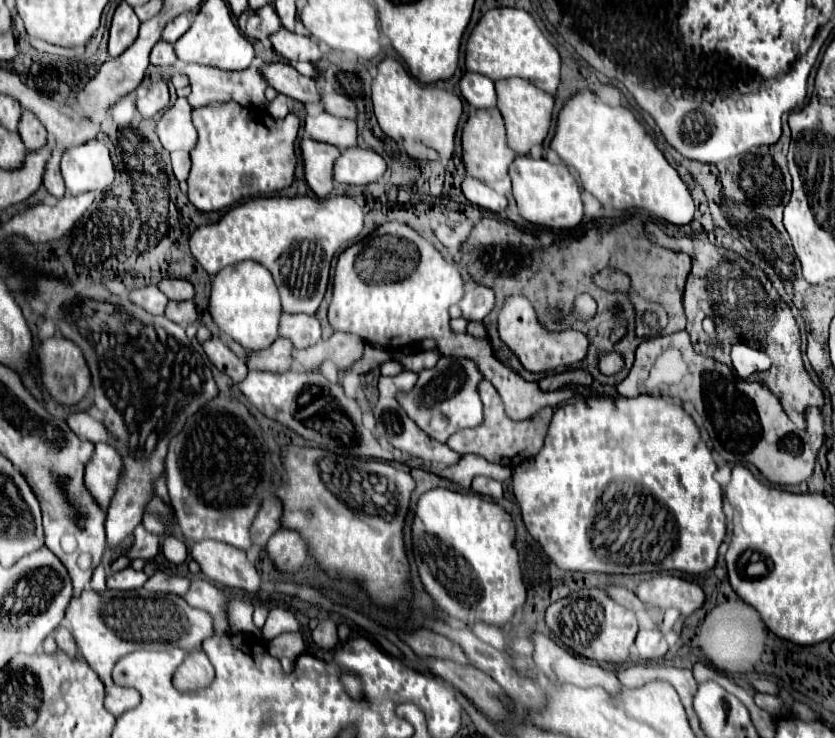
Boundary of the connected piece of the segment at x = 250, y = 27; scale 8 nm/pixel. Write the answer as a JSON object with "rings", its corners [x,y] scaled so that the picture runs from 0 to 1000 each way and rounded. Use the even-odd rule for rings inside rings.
{"rings":[[[317,7],[310,15],[298,12],[284,28],[286,28],[289,42],[298,53],[310,53],[310,56],[320,53],[325,45],[329,45],[329,39],[337,39],[337,28],[325,7]]]}

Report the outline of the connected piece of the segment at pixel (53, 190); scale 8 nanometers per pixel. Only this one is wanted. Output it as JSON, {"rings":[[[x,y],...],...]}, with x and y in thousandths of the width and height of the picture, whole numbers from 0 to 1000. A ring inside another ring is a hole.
{"rings":[[[66,196],[66,202],[61,202],[61,218],[56,218],[56,229],[54,229],[54,237],[51,237],[51,251],[63,267],[75,267],[78,264],[75,240],[71,234],[73,210],[75,210],[75,202]]]}

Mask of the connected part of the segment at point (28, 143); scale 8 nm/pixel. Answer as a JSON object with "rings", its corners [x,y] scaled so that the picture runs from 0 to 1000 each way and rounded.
{"rings":[[[28,150],[28,159],[23,164],[23,183],[30,194],[30,202],[32,205],[42,205],[42,202],[49,202],[51,196],[56,196],[59,191],[59,180],[56,175],[49,169],[49,164],[35,153],[35,150]]]}

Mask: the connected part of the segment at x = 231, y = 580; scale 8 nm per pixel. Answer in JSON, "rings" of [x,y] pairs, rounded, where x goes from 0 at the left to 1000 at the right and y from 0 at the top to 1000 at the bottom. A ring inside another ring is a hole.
{"rings":[[[246,730],[229,741],[229,755],[238,763],[241,776],[257,790],[274,798],[291,798],[293,804],[308,804],[313,798],[313,782],[305,766],[284,741]]]}

